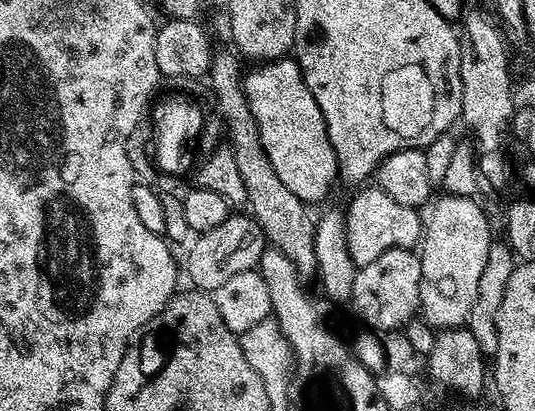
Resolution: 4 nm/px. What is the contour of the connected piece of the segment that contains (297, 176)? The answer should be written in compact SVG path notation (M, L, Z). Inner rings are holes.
M271 60L251 68L254 69L245 73L242 89L256 118L264 154L268 154L268 162L272 162L280 182L284 182L296 198L305 204L317 205L317 200L324 199L334 184L339 183L338 159L328 138L324 114L320 114L320 106L316 106L316 98L312 98L312 90L308 90L297 60Z

